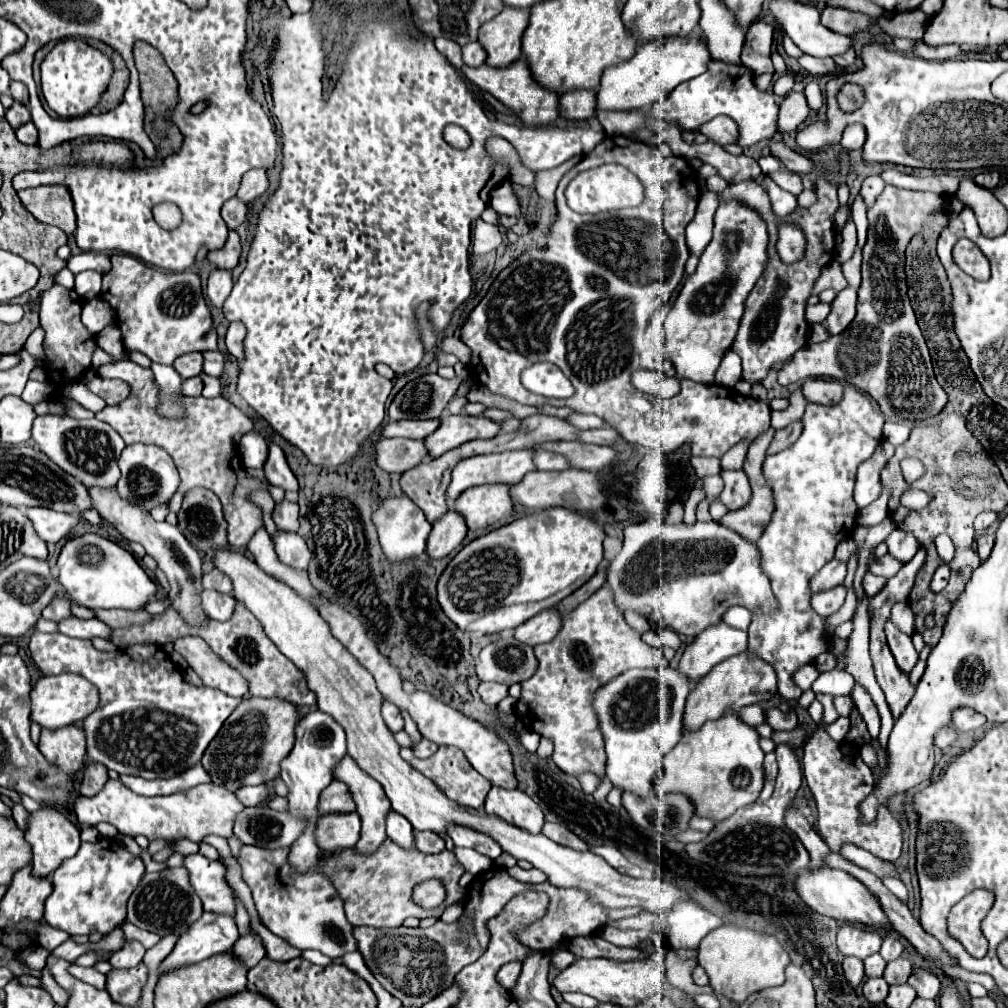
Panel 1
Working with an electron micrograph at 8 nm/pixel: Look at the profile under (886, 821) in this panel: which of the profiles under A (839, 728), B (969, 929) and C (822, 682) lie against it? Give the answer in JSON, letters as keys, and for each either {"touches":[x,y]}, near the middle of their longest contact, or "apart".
{"A":{"touches":[830,734]},"B":"apart","C":{"touches":[826,693]}}

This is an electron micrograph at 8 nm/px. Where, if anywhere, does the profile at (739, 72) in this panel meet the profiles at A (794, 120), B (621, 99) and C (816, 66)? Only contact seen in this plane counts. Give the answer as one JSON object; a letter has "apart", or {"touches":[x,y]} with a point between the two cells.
{"A":{"touches":[778,118]},"B":{"touches":[682,82]},"C":"apart"}

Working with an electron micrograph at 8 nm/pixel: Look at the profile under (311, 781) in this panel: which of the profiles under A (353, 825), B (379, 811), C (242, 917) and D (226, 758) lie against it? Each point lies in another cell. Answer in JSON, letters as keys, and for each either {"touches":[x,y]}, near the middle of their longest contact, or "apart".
{"A":{"touches":[316,834]},"B":{"touches":[337,766]},"C":"apart","D":{"touches":[292,746]}}

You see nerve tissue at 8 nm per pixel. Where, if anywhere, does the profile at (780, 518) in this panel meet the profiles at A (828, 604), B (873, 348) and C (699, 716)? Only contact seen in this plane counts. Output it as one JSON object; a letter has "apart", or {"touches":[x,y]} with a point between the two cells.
{"A":{"touches":[814,608]},"B":{"touches":[868,395]},"C":{"touches":[770,665]}}

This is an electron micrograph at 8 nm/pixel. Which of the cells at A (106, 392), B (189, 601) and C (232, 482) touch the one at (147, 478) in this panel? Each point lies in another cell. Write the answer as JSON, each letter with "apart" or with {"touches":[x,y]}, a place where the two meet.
{"A":"apart","B":{"touches":[130,502]},"C":{"touches":[168,455]}}

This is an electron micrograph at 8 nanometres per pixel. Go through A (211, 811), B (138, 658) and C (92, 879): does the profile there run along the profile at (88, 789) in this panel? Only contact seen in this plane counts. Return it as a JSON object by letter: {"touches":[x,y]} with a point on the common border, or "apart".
{"A":{"touches":[97,793]},"B":{"touches":[98,763]},"C":"apart"}

